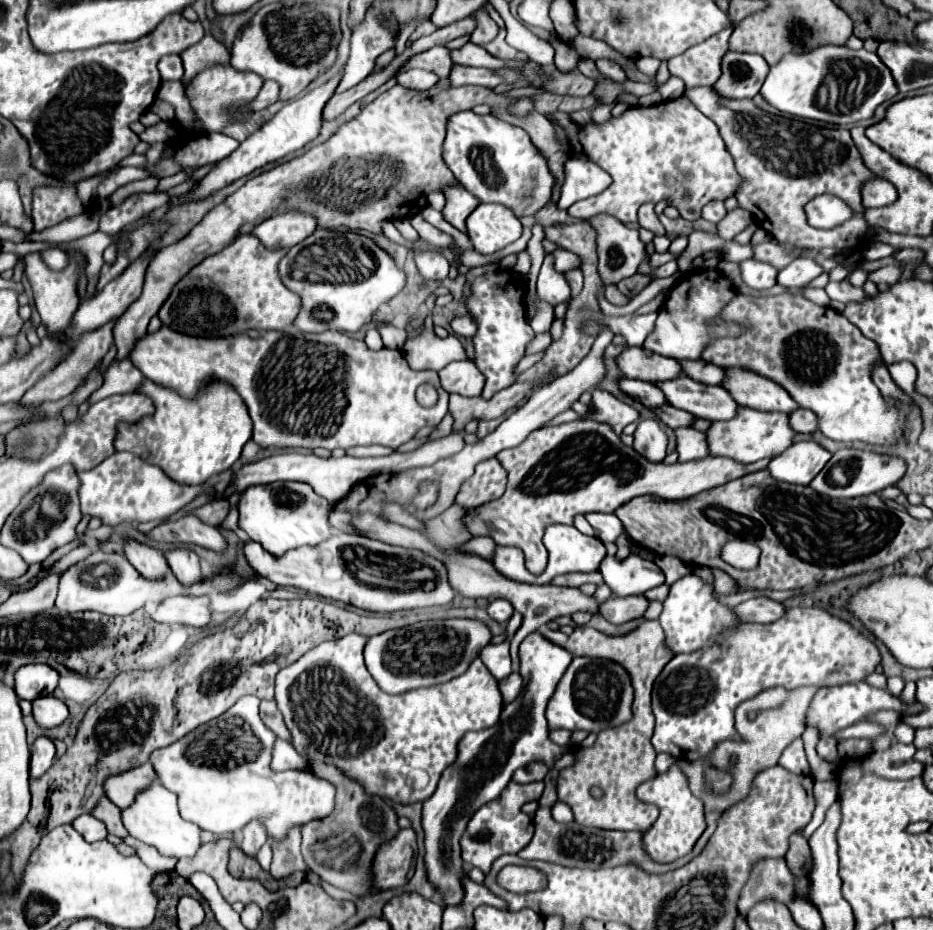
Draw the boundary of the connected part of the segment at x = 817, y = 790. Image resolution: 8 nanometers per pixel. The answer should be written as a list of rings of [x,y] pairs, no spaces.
[[[830,780],[830,782],[816,782],[814,784],[814,798],[816,798],[816,810],[814,816],[810,820],[810,824],[802,830],[802,834],[806,838],[812,836],[812,832],[824,822],[824,814],[828,810],[828,806],[838,798],[838,782]]]

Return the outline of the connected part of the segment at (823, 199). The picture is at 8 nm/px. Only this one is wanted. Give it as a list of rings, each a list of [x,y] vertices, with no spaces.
[[[824,194],[810,202],[808,220],[816,228],[834,228],[848,220],[852,216],[852,210],[836,196]]]

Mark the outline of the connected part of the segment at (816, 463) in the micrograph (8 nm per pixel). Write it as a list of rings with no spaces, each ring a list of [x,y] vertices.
[[[796,442],[788,450],[784,450],[780,456],[776,456],[768,470],[772,478],[790,482],[790,484],[810,484],[814,476],[824,468],[824,464],[830,460],[830,452],[822,448],[818,442]]]

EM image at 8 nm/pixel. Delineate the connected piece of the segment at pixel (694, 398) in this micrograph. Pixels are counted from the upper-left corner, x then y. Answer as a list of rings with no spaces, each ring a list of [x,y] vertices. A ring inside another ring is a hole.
[[[680,376],[680,380],[668,380],[668,384],[656,386],[668,396],[668,404],[698,418],[730,420],[736,416],[738,404],[722,386],[706,386],[690,376]]]

